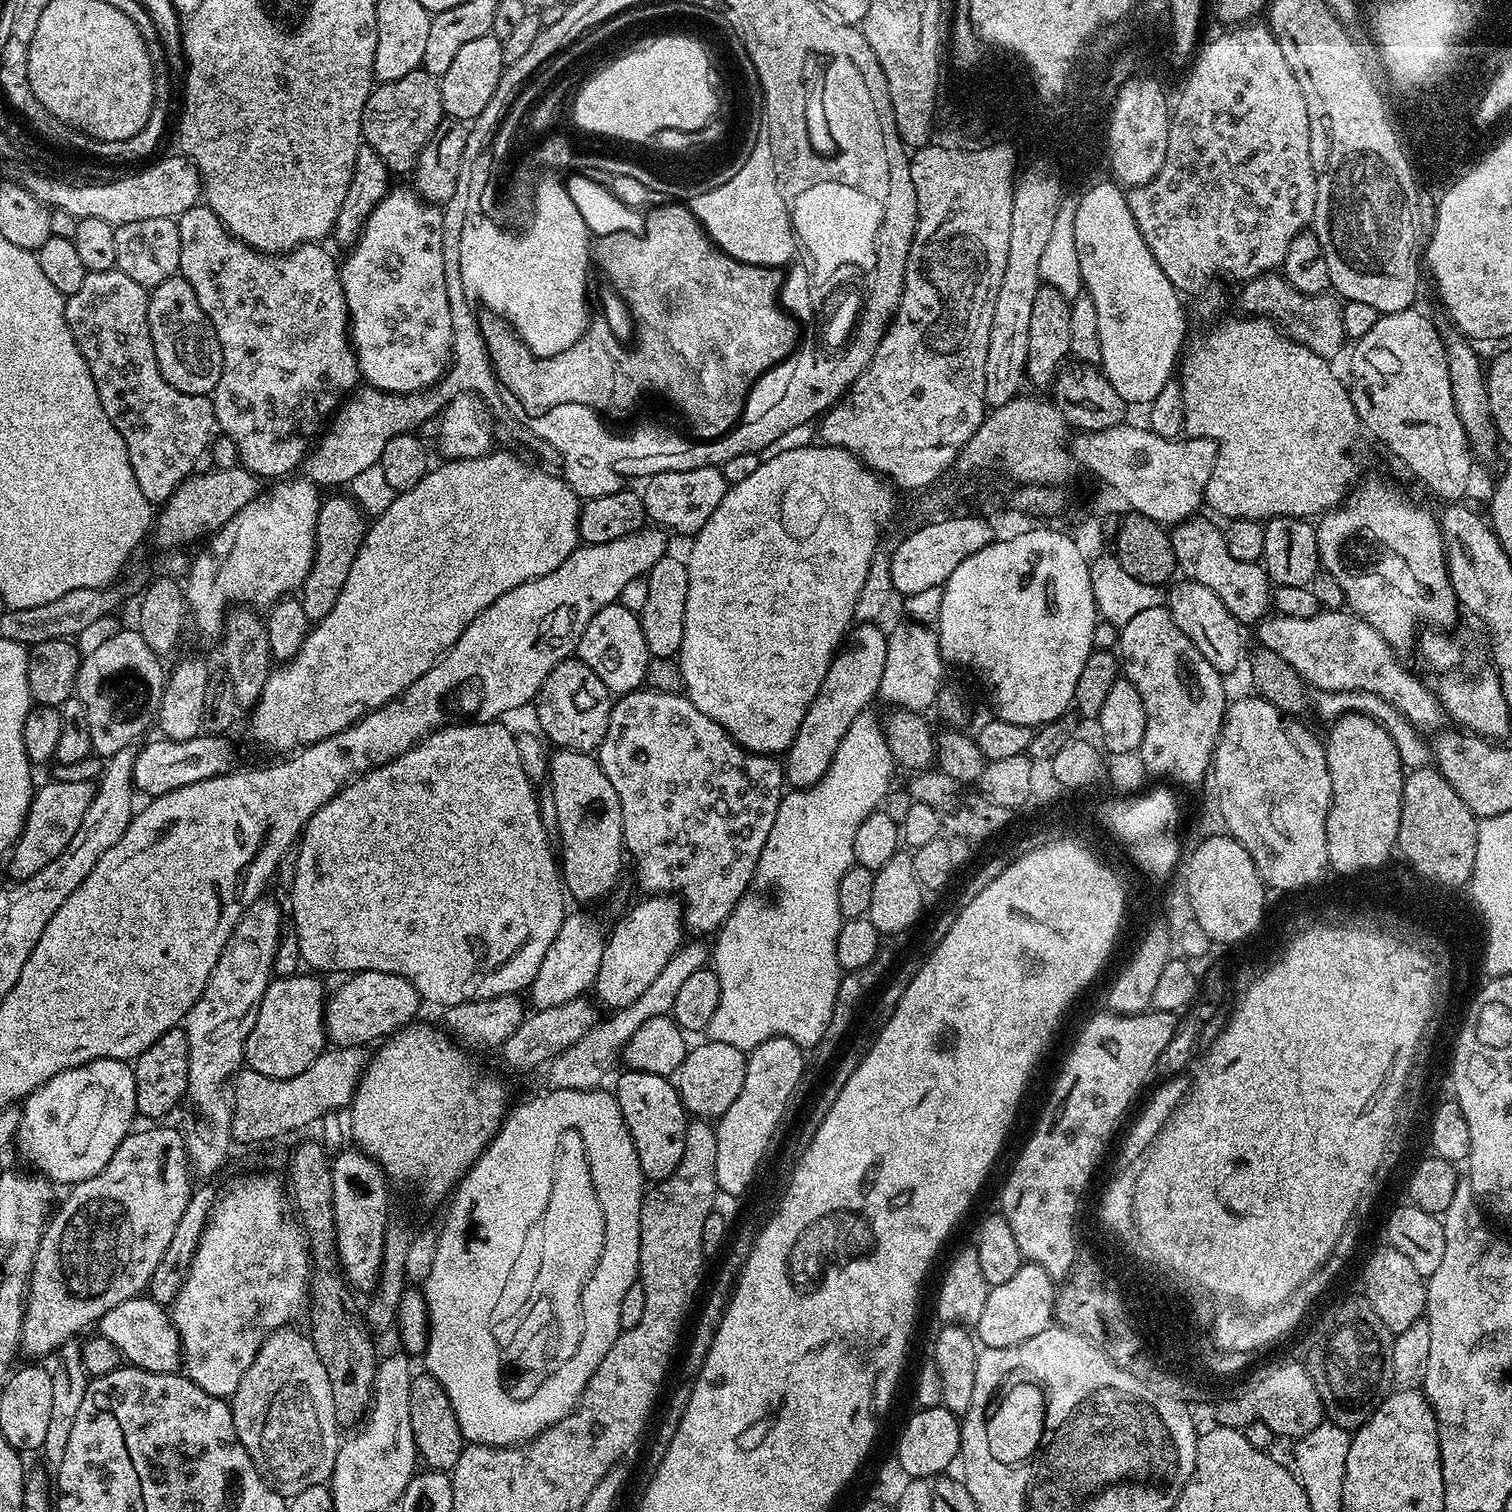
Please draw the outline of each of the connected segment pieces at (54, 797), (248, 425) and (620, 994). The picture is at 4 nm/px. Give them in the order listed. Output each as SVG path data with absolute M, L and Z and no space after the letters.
M52 780L35 789L32 805L28 808L28 817L20 837L12 845L7 857L8 872L13 881L19 882L38 874L42 866L47 866L70 846L70 838L74 838L78 826L82 826L82 818L86 818L86 810L90 810L90 802L94 798L97 785L91 780L86 782L58 782Z
M197 202L190 210L183 212L176 220L176 225L178 226L178 242L180 243L178 250L179 275L184 276L186 282L190 282L190 286L194 286L194 294L198 294L198 306L202 306L206 318L210 318L210 322L214 326L214 334L218 334L218 342L222 346L222 366L224 369L216 384L215 392L211 393L210 396L216 411L219 431L221 433L224 431L225 434L223 435L234 441L237 446L239 463L246 471L252 472L257 478L263 478L263 476L287 477L289 474L295 473L292 472L295 468L297 471L303 465L314 440L312 435L317 431L316 436L321 431L325 421L340 408L342 401L357 387L358 381L361 379L360 366L356 363L356 350L352 347L350 339L350 321L346 298L340 281L340 264L323 248L325 245L320 242L300 244L291 252L279 254L257 252L249 244L243 244L241 240L236 239L229 232L228 227L220 221L218 214L214 214L214 210L210 210L200 202Z
M652 894L644 898L617 922L616 929L607 937L594 985L595 999L601 1005L604 1003L608 1010L633 1004L650 982L662 974L662 966L670 962L685 936L682 904L675 895Z

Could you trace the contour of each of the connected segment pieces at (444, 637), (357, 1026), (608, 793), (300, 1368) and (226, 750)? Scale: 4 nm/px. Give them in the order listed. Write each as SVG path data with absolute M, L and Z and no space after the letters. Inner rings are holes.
M496 450L469 460L440 462L440 465L435 468L436 465L427 471L412 489L396 494L389 508L367 525L364 541L354 558L354 566L350 566L350 574L346 574L346 586L342 586L342 594L338 594L338 602L334 602L334 610L330 610L330 614L326 614L326 618L319 620L309 631L296 657L281 663L269 675L256 707L250 712L252 736L258 743L265 744L276 752L284 752L280 754L288 754L293 750L325 740L327 736L338 734L344 728L349 728L351 724L356 723L367 712L375 712L383 704L389 704L414 681L422 678L426 670L434 667L449 648L454 647L458 638L466 630L466 626L470 626L470 622L474 622L474 618L478 618L478 614L486 610L486 606L490 606L499 596L506 594L506 590L514 590L514 586L522 586L522 582L533 580L542 574L550 574L550 570L558 570L558 566L562 566L562 562L566 562L569 554L578 547L582 500L559 475L551 476L550 473L543 472L542 469L535 468L524 460L519 460L512 452L496 452Z
M357 972L324 1005L324 1031L337 1048L364 1048L375 1045L413 1023L420 1012L422 997L409 980L385 972Z
M562 748L556 751L553 751L553 756L550 755L547 757L546 760L546 781L548 780L548 784L552 787L552 808L556 811L556 828L560 831L560 844L558 840L558 856L559 856L559 864L558 867L562 873L562 883L566 889L567 895L569 897L572 896L576 900L600 900L603 898L604 895L607 894L608 891L611 890L612 887L616 884L616 879L620 876L620 855L623 857L625 855L626 849L624 847L624 823L622 822L622 802L618 802L618 790L614 790L614 786L610 783L610 778L606 778L606 774L602 770L602 766L600 765L599 759L595 755L586 753L586 752L571 752L568 748Z
M296 1326L277 1328L264 1337L262 1346L250 1362L238 1390L230 1398L234 1430L240 1444L250 1454L260 1477L285 1498L302 1494L310 1486L327 1485L332 1478L336 1455L342 1443L342 1428L335 1420L334 1399L330 1394L330 1379L314 1350L311 1335L299 1332Z
M201 734L189 740L159 739L150 741L144 749L141 747L134 762L132 783L137 793L145 792L145 797L161 796L187 784L225 776L237 767L236 748L228 741L227 735Z

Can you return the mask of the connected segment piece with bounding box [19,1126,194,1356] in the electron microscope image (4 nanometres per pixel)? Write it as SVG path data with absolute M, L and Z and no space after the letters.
M148 1126L145 1132L139 1130L133 1131L118 1146L118 1150L114 1150L114 1154L110 1158L110 1162L106 1162L106 1166L98 1173L90 1178L86 1178L81 1184L71 1185L68 1197L64 1200L64 1205L60 1210L47 1221L43 1231L41 1242L37 1247L36 1257L33 1259L31 1276L28 1279L27 1297L24 1305L24 1321L21 1324L20 1345L23 1355L24 1352L28 1356L48 1356L55 1353L62 1347L67 1340L73 1339L83 1328L88 1328L100 1321L106 1313L114 1310L114 1306L118 1306L122 1302L132 1299L134 1296L141 1295L147 1289L150 1278L154 1274L154 1270L158 1266L158 1262L162 1262L162 1254L166 1254L166 1246L170 1246L170 1238L174 1238L174 1230L178 1230L178 1222L182 1222L182 1214L186 1210L186 1206L190 1202L194 1191L193 1173L190 1171L188 1163L188 1150L184 1146L184 1137L181 1129L176 1128L160 1128L164 1126Z

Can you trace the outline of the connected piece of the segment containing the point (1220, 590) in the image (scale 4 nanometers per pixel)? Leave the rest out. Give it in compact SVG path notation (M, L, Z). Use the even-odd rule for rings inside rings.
M1197 514L1181 520L1171 529L1176 567L1181 573L1184 572L1187 579L1212 590L1241 625L1255 625L1269 615L1274 585L1259 563L1238 562L1238 558L1233 558L1230 550L1226 550L1226 538L1221 525L1211 524L1202 517Z

